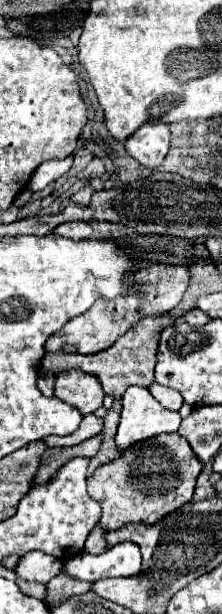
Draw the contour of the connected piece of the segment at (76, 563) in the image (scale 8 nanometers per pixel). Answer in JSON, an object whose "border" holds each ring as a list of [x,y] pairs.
{"border":[[[123,541],[103,555],[79,553],[65,561],[63,573],[69,573],[81,581],[97,581],[103,577],[133,577],[141,571],[139,547],[131,541]]]}

